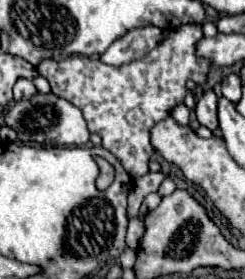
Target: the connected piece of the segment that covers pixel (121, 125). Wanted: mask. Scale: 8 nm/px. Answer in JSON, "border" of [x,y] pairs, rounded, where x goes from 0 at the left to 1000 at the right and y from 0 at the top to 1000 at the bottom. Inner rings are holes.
{"border":[[[755,86],[714,100],[657,158],[641,158],[641,172],[600,186],[584,208],[486,244],[437,237],[404,208],[306,201],[241,222],[184,208],[159,222],[151,251],[200,287],[224,344],[282,358],[339,401],[363,473],[412,480],[420,530],[478,559],[535,638],[567,638],[608,616],[608,566],[624,552],[624,523],[608,509],[616,452],[682,423],[698,394],[747,366],[763,337],[755,294],[771,280],[796,272],[812,301],[845,280],[861,222],[829,201],[804,201],[804,143],[820,136],[820,86]]]}

